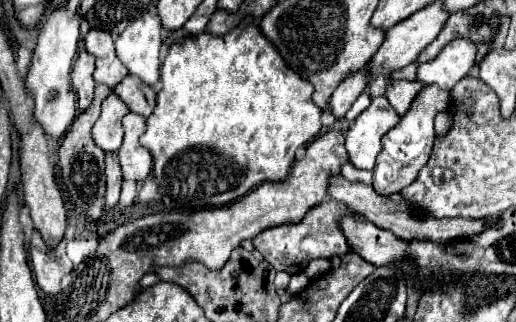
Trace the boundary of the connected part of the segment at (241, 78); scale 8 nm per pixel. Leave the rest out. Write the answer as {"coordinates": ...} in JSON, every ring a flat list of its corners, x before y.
{"coordinates":[[246,16,238,28,224,36,202,32,200,36,188,36,184,44,172,44,160,74,162,90,158,92,154,112,146,120,148,124,140,136,140,144,154,156,154,178,162,188,166,208,196,212,224,206,262,182,284,180,296,150,316,138,322,128,322,110,312,102,312,84,284,64,252,16]]}

